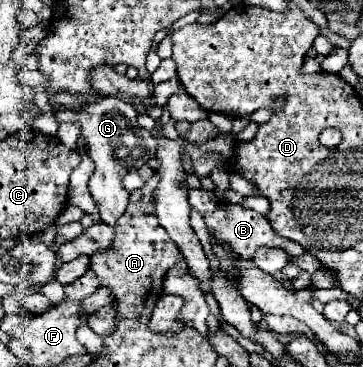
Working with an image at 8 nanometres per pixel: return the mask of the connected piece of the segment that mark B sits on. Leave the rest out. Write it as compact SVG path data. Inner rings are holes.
M219 202L215 212L211 214L205 214L205 224L207 228L211 230L213 236L217 236L223 244L227 244L235 254L239 254L243 260L253 260L253 254L259 246L267 246L267 248L281 248L285 250L287 254L291 256L301 256L305 254L305 248L299 246L297 242L291 242L287 238L281 238L279 234L273 232L269 220L261 214L257 214L255 210L245 210L241 208L239 204L225 204L225 202Z

